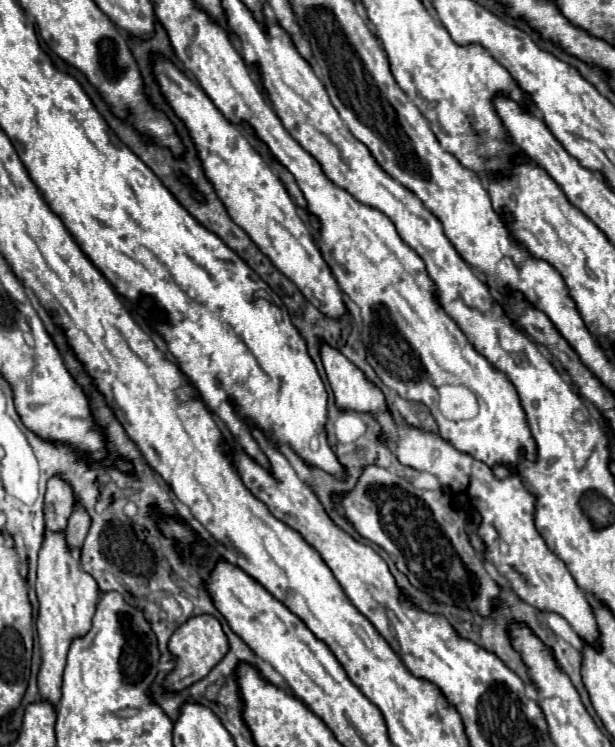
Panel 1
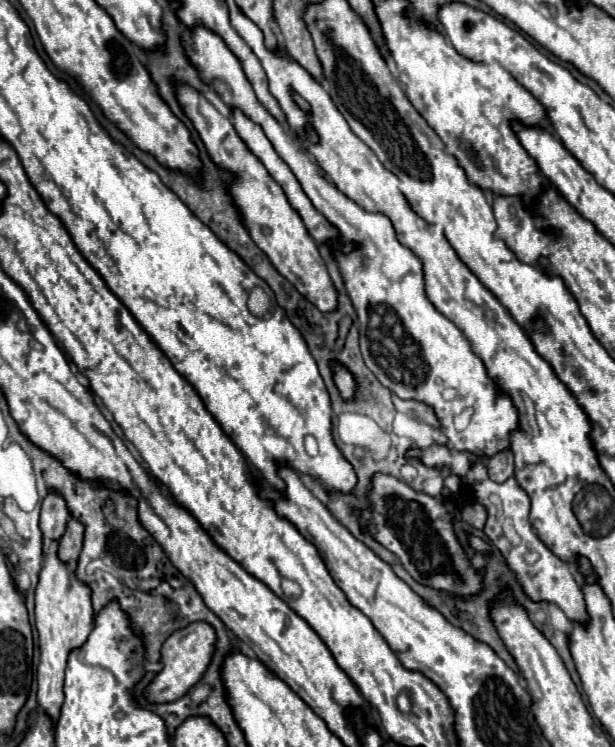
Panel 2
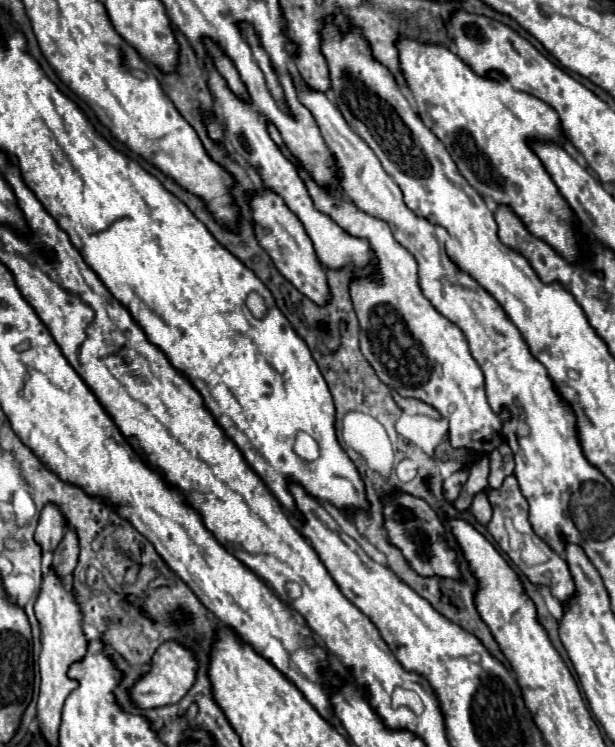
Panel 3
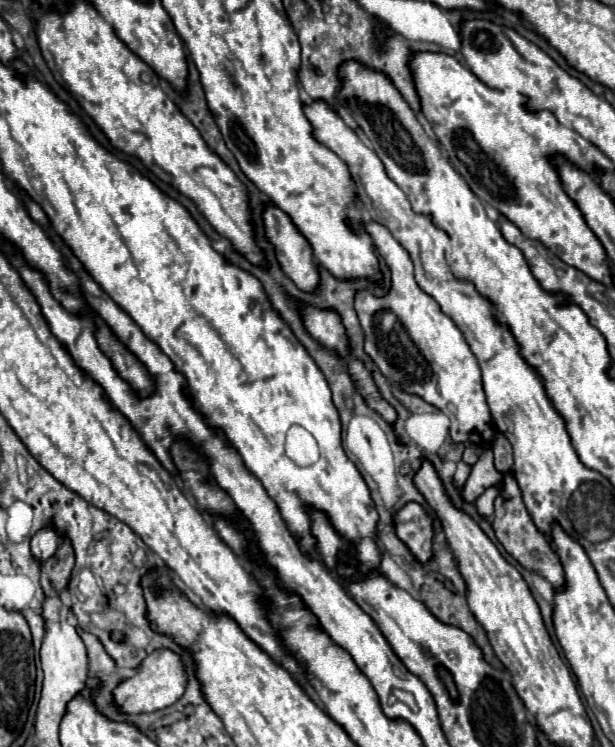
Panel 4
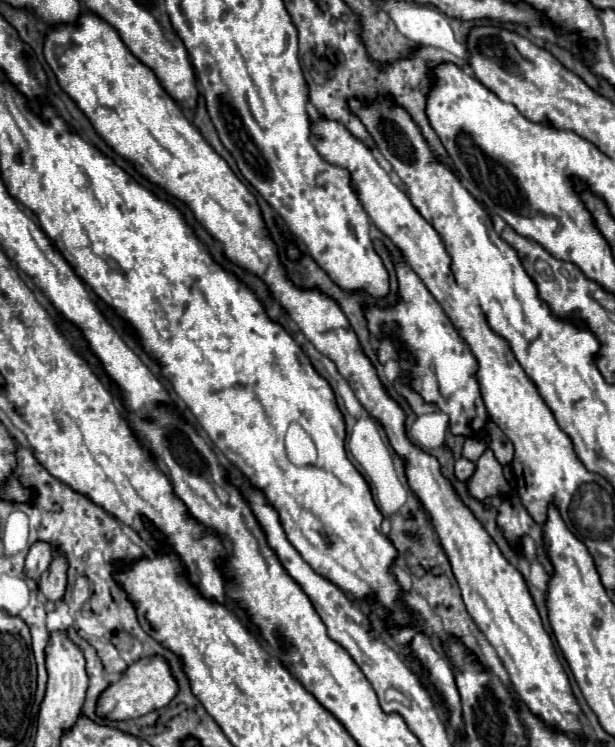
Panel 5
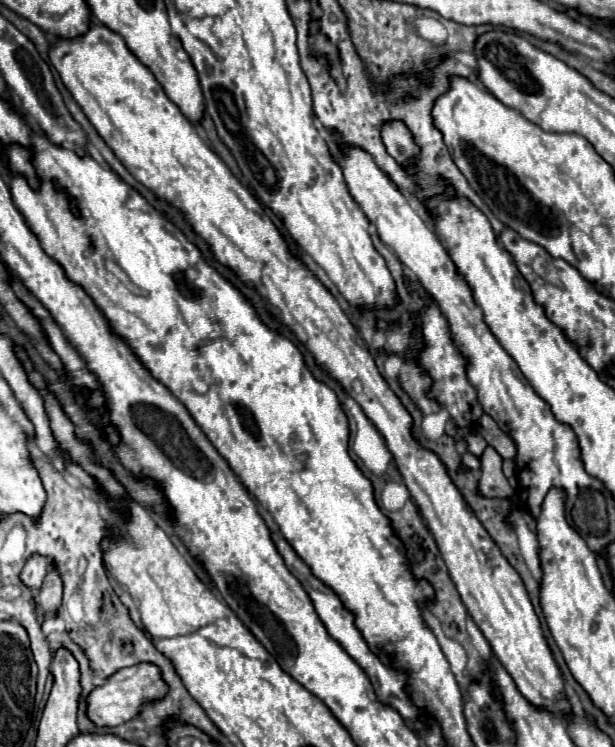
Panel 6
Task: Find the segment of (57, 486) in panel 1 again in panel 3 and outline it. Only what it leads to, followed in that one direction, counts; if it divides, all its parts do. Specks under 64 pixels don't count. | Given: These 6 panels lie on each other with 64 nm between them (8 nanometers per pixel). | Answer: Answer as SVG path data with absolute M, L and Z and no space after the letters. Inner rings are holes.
M48 504L48 506L40 512L38 528L36 528L36 532L34 532L36 544L42 548L42 552L52 552L52 550L56 550L56 546L60 544L64 532L66 532L66 522L64 522L58 506Z

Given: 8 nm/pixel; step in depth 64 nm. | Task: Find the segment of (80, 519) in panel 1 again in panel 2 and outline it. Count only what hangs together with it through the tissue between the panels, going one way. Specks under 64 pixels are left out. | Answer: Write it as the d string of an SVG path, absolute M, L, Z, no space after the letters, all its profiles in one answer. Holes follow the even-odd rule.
M70 518L66 532L58 542L58 556L70 568L76 566L76 562L78 562L78 556L82 550L82 540L84 540L84 526L78 520Z

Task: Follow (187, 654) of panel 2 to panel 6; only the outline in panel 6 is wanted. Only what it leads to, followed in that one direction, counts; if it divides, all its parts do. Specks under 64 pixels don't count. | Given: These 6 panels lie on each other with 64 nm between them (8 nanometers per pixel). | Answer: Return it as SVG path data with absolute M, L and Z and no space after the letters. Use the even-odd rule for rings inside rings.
M136 664L136 666L130 666L130 668L118 670L104 684L96 686L86 696L86 704L88 704L86 706L86 716L98 728L112 728L112 726L124 724L130 718L134 718L140 712L142 702L162 698L166 694L166 690L168 688L160 678L160 668L158 666L154 666L154 664Z

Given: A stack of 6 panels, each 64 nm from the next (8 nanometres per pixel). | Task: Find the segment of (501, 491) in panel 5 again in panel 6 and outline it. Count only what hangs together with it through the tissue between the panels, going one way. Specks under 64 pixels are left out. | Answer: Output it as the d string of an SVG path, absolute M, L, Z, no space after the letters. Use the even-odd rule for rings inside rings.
M488 446L480 456L482 470L480 470L480 494L488 498L508 498L514 490L510 488L504 472L502 472L502 456Z

